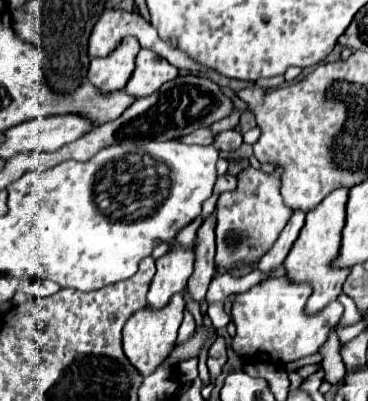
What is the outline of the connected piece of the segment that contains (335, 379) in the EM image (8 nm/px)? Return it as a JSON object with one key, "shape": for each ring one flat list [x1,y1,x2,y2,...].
{"shape":[[336,328,330,330,328,340,326,340,324,346,322,346,322,368,324,368,326,380,332,382,332,384,338,384,338,382,344,378,344,374,346,374,346,368,344,368,344,364,342,364,340,352,338,352]]}

